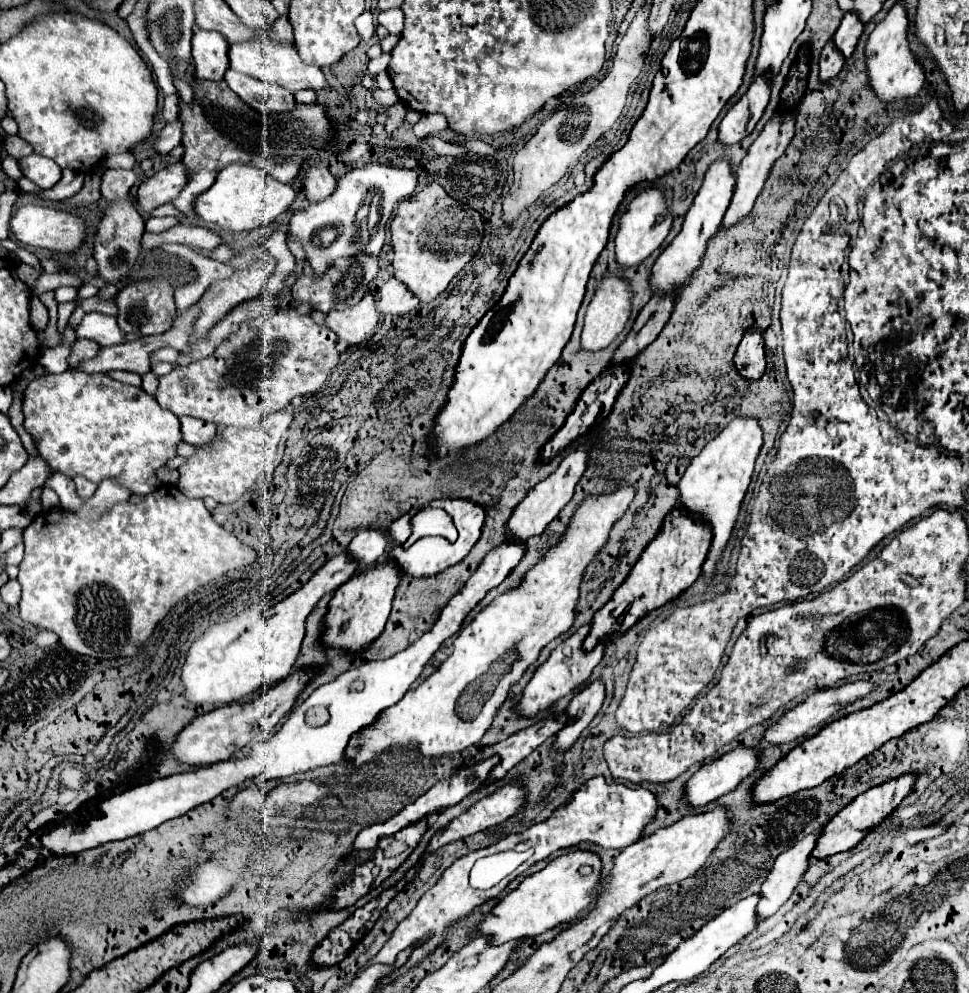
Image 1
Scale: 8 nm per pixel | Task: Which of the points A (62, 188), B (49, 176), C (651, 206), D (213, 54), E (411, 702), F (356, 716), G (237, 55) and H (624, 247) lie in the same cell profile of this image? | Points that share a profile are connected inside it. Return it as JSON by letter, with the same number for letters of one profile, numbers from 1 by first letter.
{"A":1,"B":2,"C":3,"D":4,"E":5,"F":6,"G":7,"H":3}

